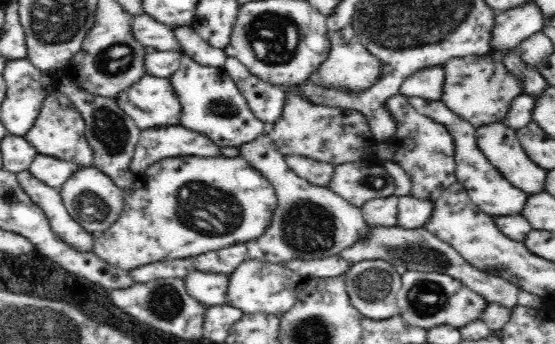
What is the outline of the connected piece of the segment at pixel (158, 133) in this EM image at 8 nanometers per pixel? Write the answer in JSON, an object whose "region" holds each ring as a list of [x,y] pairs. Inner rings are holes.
{"region":[[[180,125],[147,128],[140,131],[130,169],[141,173],[157,160],[175,156],[223,156],[223,151],[214,140]]]}

